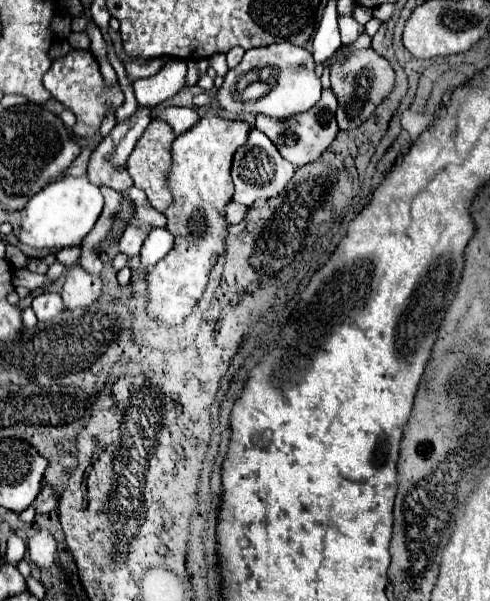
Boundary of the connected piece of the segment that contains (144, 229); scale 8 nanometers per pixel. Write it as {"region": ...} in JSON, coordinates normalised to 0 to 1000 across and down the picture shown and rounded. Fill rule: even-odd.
{"region":[[[259,376],[259,383],[251,386],[247,399],[243,399],[243,416],[255,419],[263,429],[280,426],[288,409],[292,409],[292,399],[300,396],[300,389],[312,383],[312,376]]]}

